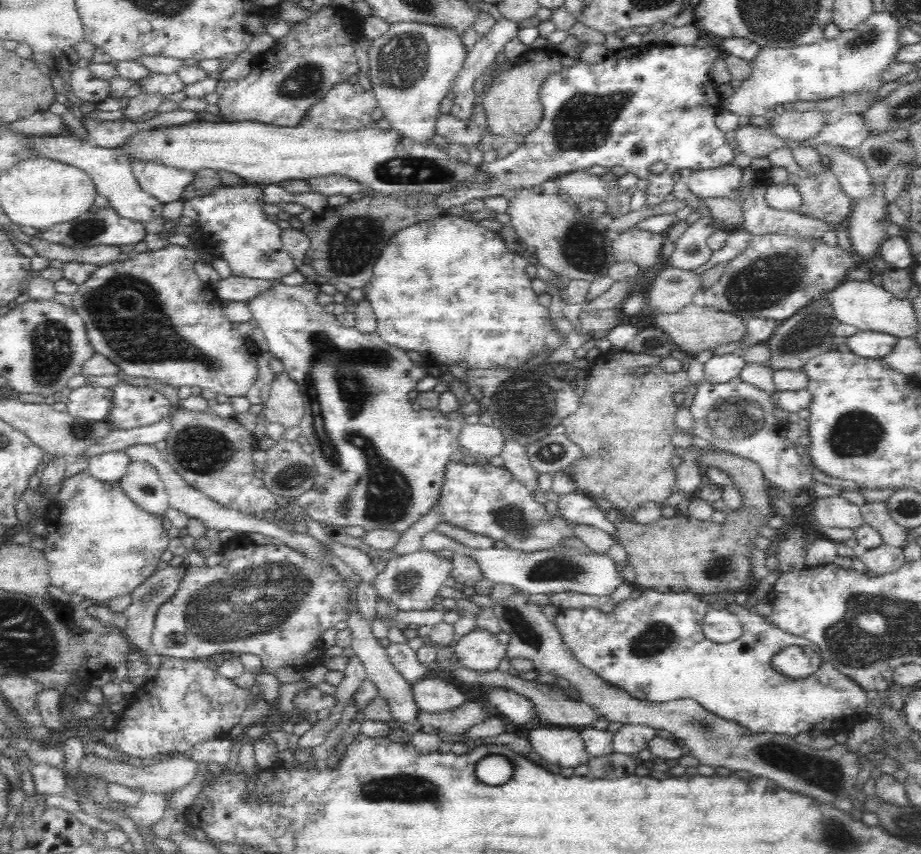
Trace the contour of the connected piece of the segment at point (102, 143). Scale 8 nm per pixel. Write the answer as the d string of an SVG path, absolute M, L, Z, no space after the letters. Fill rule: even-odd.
M85 114L81 119L85 129L88 131L88 138L92 144L99 148L114 149L124 145L128 138L136 135L136 121L117 120L113 122L98 122Z

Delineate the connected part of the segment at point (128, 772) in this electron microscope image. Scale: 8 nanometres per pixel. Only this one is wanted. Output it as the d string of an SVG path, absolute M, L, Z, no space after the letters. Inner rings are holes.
M82 756L80 760L80 773L84 775L94 775L103 778L108 782L116 782L131 788L141 789L146 793L166 793L184 788L186 784L192 782L198 771L198 763L189 756L171 756L169 759L159 761L153 765L136 767L128 763L110 762L106 758L98 756Z

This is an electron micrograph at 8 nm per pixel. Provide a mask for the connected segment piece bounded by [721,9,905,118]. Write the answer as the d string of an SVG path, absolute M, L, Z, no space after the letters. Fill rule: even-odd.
M884 9L872 12L854 28L840 31L836 38L784 48L762 47L749 61L750 76L741 81L731 96L722 98L722 108L738 117L750 118L764 116L777 104L818 102L848 94L876 92L883 85L882 74L905 46L898 36L899 22Z

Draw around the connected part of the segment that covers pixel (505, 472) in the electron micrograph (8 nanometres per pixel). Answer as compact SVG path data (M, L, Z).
M448 461L437 504L441 522L493 541L502 540L514 550L534 552L564 547L560 545L562 540L575 536L572 524L560 516L550 517L544 504L536 501L531 491L514 479L508 469L490 462Z

